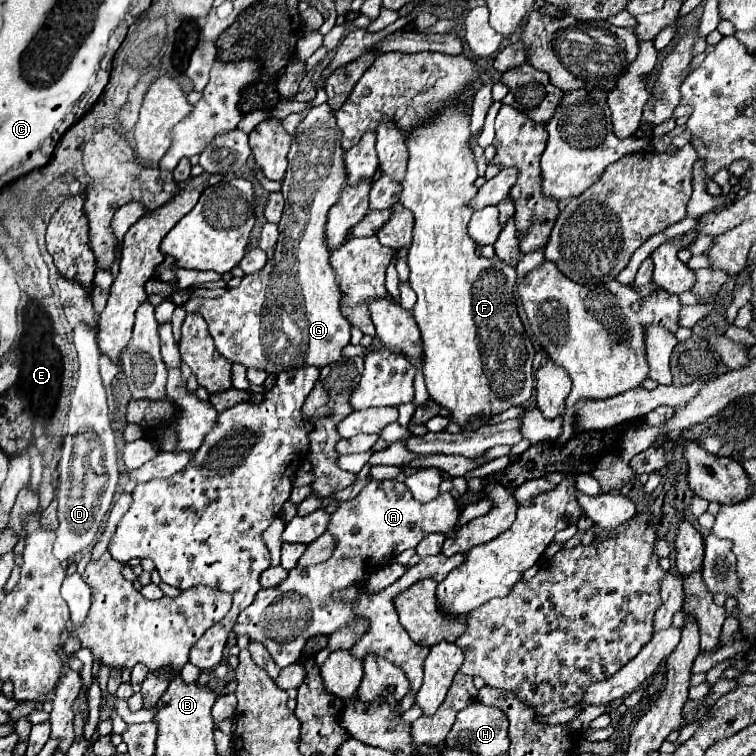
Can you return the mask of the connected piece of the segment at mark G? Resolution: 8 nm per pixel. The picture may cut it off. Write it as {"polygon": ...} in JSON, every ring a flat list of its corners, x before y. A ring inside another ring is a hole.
{"polygon":[[327,103,311,107,305,119,299,123,289,151,289,167,283,179,283,197,285,213,279,221,279,243,273,259,267,261,263,273,245,275,237,289,227,289,217,299,189,299,187,313,197,311,205,317,209,333,215,341,219,353,233,361,241,363,247,369,263,369,271,375,281,371,313,365,325,367,343,357,343,347,349,345,351,325,339,311,341,289,337,289,335,273,329,265,329,249,325,243,325,221,329,207,339,199,339,193,345,185,345,167,343,167,343,149,341,149,341,131,335,125,335,115]]}

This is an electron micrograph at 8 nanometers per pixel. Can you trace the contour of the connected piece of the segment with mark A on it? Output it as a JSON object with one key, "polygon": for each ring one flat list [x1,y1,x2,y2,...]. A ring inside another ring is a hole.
{"polygon":[[373,479,367,487,363,487,363,491,357,497,343,501,333,513,327,529,337,539,333,555,319,565,295,567,291,569,289,577,277,587,261,589,255,595,255,601,237,617,237,623,233,627,235,635,245,635,253,641,261,641,275,659,275,663,279,667,287,667,299,659,305,643,311,637,331,635,347,625,355,625,357,621,367,621,369,629,355,641,349,653,357,659,365,659,367,655,379,655,389,663,397,665,405,671,409,679,409,693,415,695,423,683,423,661,429,653,429,647,413,643,405,629,399,625,393,599,421,579,433,579,437,583,443,581,449,575,449,571,465,563,465,553,457,553,451,557,425,557,417,565,413,565,403,577,399,577,393,585,375,593,367,589,367,579,369,573,391,561,391,553,395,557,403,549,415,547,429,533,453,531,457,519,459,507,449,493,439,493,439,497,431,503,419,503,413,499,405,483,399,483,397,479],[351,587,357,589,355,601,333,599,333,593]]}

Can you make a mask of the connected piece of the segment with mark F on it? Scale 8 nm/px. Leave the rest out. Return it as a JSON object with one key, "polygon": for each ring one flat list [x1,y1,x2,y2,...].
{"polygon":[[473,87,467,89,459,101,463,105,447,107,429,125,417,127,407,139,409,165,405,181,401,183,401,199,413,215,413,243,409,247,409,285,417,293,417,303,413,307,413,317,421,329,423,337,423,377,427,391,435,403,451,413,451,421,463,431,473,431,485,425,489,419,497,417,513,405,523,405,533,395,533,357,535,349,517,313,517,299,513,295,517,273,515,267,501,261,499,257,483,257,477,253,477,243,471,241,467,233,469,217,473,209,467,205,475,195,477,167,473,151,467,147,469,139,469,109,473,101]]}

